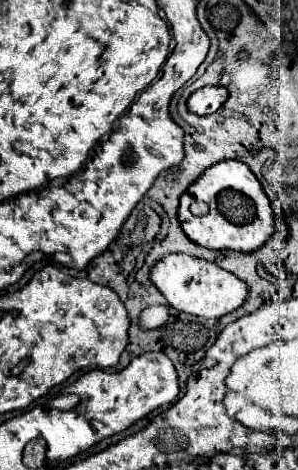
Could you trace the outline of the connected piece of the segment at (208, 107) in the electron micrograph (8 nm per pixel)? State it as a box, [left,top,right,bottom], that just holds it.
[187,85,229,115]

